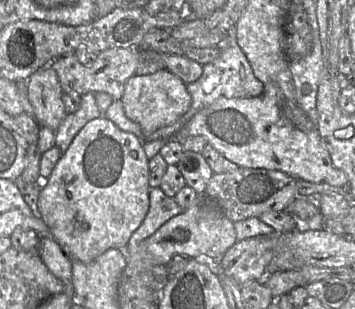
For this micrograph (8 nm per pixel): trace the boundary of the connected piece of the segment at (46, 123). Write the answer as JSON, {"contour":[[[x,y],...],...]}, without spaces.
{"contour":[[[51,64],[35,71],[26,86],[34,119],[40,127],[56,131],[67,113],[62,102],[63,90]]]}

